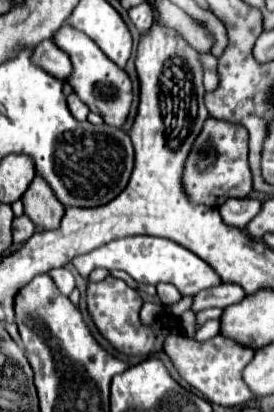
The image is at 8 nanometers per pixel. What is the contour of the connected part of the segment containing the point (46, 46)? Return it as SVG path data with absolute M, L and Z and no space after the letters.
M45 40L35 46L33 62L63 82L71 76L71 70L73 70L71 60L67 58L65 52L59 50L59 46L55 46L53 40Z

